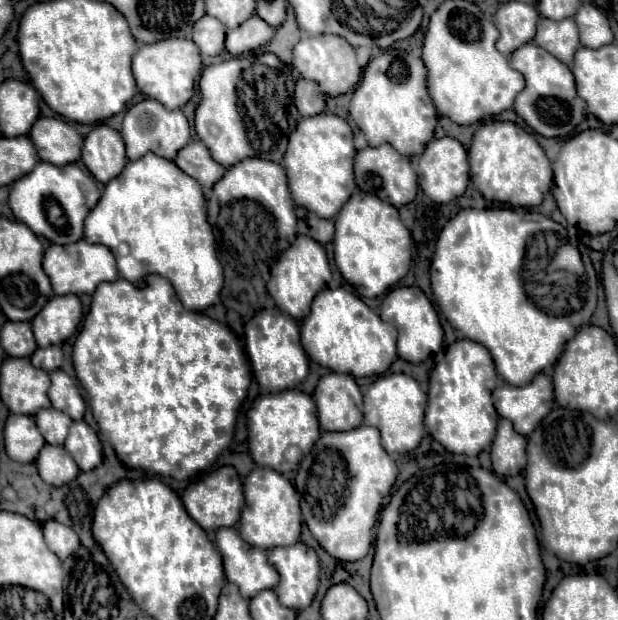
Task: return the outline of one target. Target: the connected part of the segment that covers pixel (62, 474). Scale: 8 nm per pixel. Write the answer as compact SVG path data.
M45 444L35 464L43 482L47 482L49 486L63 486L79 474L79 466L75 464L75 460L71 460L71 454L63 446Z

